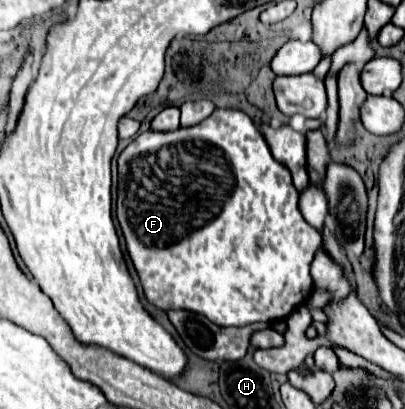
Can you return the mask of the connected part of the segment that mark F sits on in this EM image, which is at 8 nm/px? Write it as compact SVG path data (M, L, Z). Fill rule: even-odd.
M217 108L209 118L205 118L201 124L189 126L189 128L177 128L171 132L155 132L147 130L139 134L117 158L117 220L125 236L127 252L131 256L131 262L137 270L139 282L143 286L145 298L159 310L187 310L195 314L207 316L217 326L247 326L253 322L275 322L287 318L297 306L305 304L313 290L313 278L309 274L311 262L315 258L315 252L321 248L321 232L315 230L305 222L305 218L299 212L299 192L295 190L291 182L289 170L277 162L265 138L257 130L257 126L251 122L251 118L241 110L229 110L229 108Z

